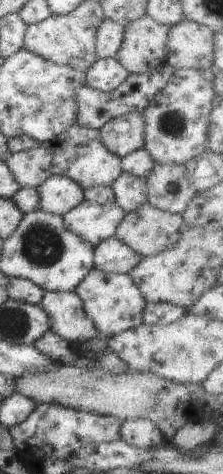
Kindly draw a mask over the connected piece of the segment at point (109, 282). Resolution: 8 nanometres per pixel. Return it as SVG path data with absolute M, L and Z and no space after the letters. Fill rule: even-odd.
M91 268L74 292L81 299L86 315L103 337L113 337L143 324L146 301L129 274L103 273Z

